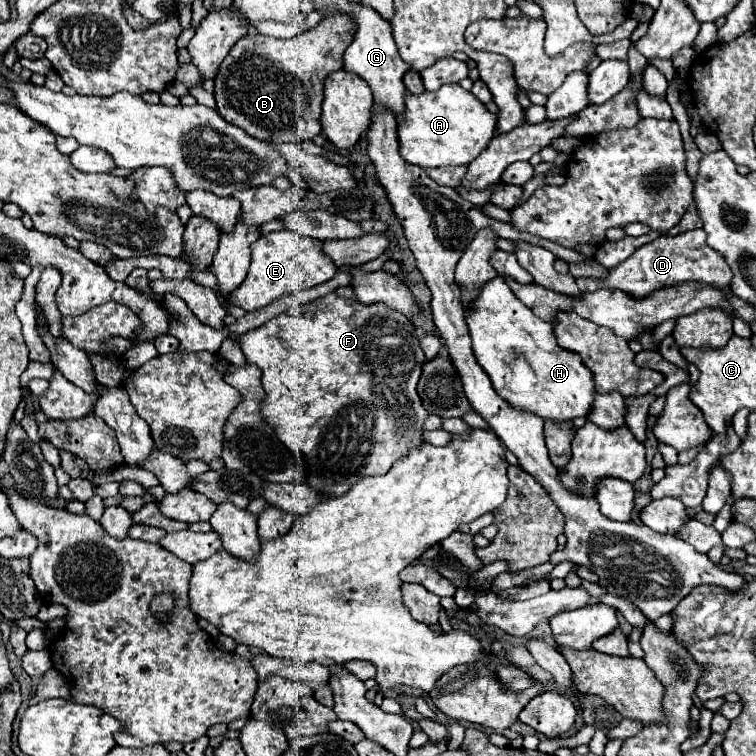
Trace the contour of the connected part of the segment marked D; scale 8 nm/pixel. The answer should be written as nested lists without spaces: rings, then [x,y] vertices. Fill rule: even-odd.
[[[694,229],[680,235],[660,235],[652,243],[646,243],[638,247],[626,261],[620,265],[608,269],[606,277],[578,277],[576,285],[582,291],[598,291],[598,289],[620,289],[624,293],[630,293],[634,299],[642,299],[652,295],[658,289],[664,287],[676,287],[684,281],[698,281],[702,285],[712,285],[716,289],[722,289],[730,283],[730,267],[726,265],[724,257],[720,257],[718,251],[710,249],[706,243],[706,231]]]

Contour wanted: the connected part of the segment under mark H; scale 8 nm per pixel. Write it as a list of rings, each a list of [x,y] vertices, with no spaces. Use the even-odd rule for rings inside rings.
[[[494,277],[482,285],[480,293],[466,305],[464,319],[470,329],[478,365],[488,373],[494,389],[508,403],[558,423],[586,417],[590,399],[596,393],[590,369],[582,365],[578,353],[558,349],[552,323],[538,319],[516,299],[502,277]]]

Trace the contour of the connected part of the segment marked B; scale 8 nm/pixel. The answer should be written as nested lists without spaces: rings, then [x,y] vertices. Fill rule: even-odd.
[[[336,13],[322,17],[322,21],[308,31],[292,39],[274,39],[266,35],[246,35],[228,53],[228,57],[218,67],[214,79],[214,97],[218,113],[232,125],[244,129],[250,137],[260,141],[286,141],[302,143],[312,141],[320,135],[320,103],[324,93],[324,81],[330,73],[342,69],[342,55],[356,33],[356,19],[346,13]]]

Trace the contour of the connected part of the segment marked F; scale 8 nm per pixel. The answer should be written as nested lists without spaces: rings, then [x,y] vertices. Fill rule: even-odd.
[[[328,293],[244,333],[240,349],[248,363],[262,369],[262,387],[266,393],[260,405],[262,417],[274,427],[276,437],[308,463],[306,479],[298,479],[298,485],[306,485],[322,497],[342,497],[362,477],[388,473],[392,463],[426,441],[424,421],[428,411],[416,393],[424,351],[412,321],[384,303],[362,307],[356,299]]]

